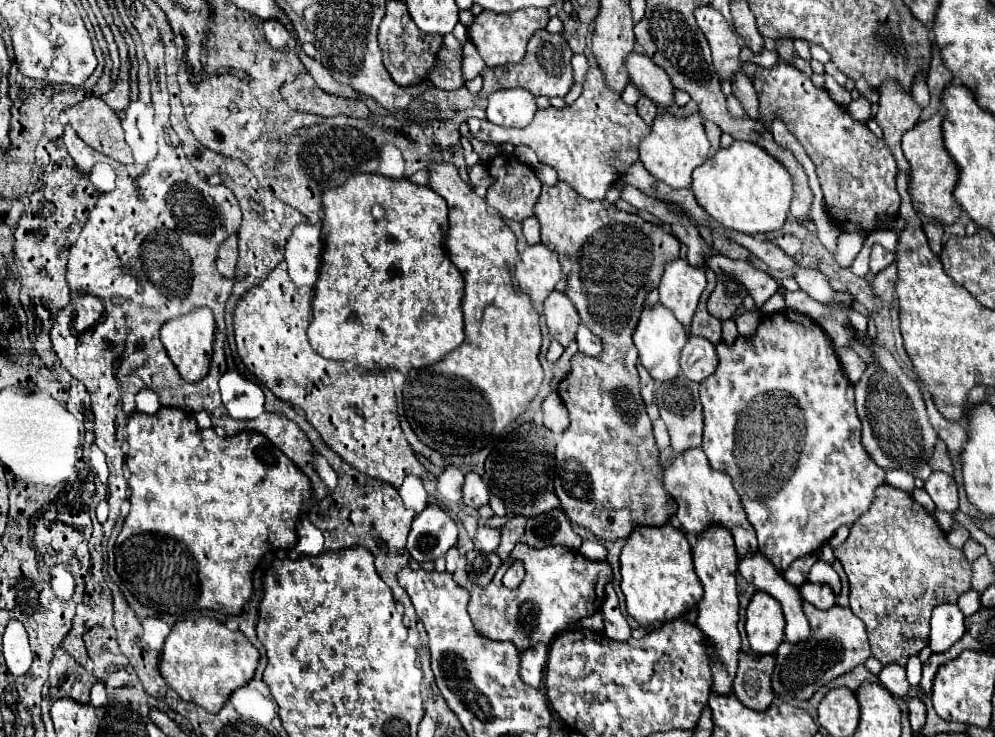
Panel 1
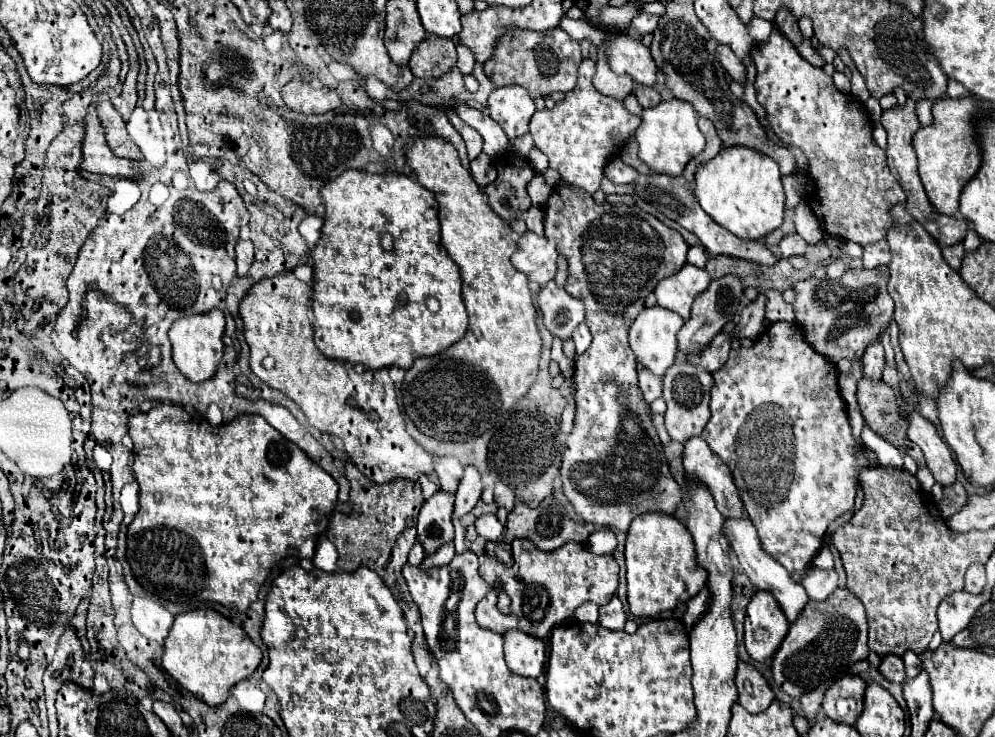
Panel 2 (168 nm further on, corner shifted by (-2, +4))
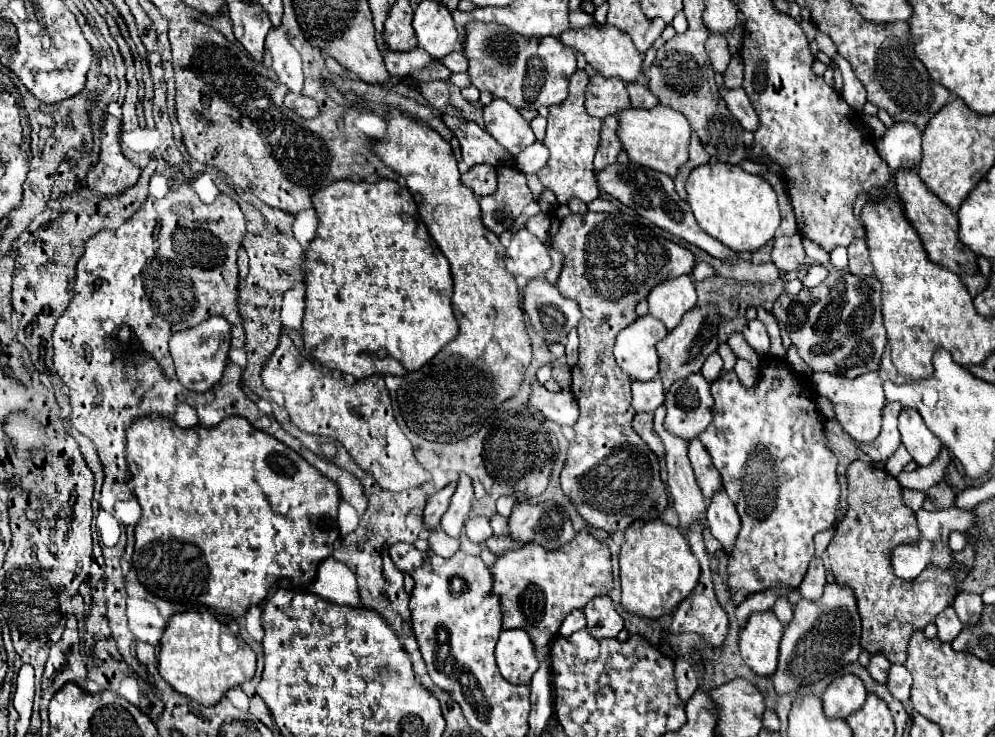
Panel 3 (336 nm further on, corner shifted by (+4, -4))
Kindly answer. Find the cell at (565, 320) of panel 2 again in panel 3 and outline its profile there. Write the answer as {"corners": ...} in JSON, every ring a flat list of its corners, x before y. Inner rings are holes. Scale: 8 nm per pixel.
{"corners":[[533,279,523,291,523,311,533,329,549,343,563,343,581,319,579,305,565,299,547,279]]}

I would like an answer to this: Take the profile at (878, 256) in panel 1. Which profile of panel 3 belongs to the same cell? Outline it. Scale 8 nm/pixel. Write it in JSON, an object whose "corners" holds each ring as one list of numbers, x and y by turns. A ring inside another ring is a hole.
{"corners":[[855,239,849,247,849,271,853,275,873,275,873,265,869,259,869,249,865,239]]}

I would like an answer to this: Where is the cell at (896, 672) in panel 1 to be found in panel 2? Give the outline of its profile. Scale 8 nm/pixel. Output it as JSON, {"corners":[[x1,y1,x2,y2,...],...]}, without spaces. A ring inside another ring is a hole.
{"corners":[[885,655,883,661,881,661,881,665,879,665,879,671,889,681,895,681,895,683,903,683,905,681,903,659,897,657,897,655]]}

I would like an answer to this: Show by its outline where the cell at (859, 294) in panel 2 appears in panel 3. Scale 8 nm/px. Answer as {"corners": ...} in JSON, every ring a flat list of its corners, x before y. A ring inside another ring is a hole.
{"corners":[[833,269,827,275,827,279,813,289,803,287,797,295,783,293,773,305,773,315,787,325,793,345,797,347,801,359,813,371,827,371,855,379,857,375,875,371,879,367,883,349,887,345,887,337,881,315,881,283,875,277,859,277,841,269]]}

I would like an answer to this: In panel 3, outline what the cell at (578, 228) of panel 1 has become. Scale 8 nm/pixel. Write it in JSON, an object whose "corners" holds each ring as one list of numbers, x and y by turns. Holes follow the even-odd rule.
{"corners":[[559,205,559,207,555,207,555,209,551,211,549,217,551,217,551,229,549,229,551,249,563,253,563,269,561,269,561,275,559,275,559,281,557,281,557,289,559,289,559,293,561,293,563,297,569,297,569,299,577,301,579,307,581,307,581,313,583,313,583,317,581,317,581,321,579,321,579,325,577,325,577,331,579,331,579,361,577,361,577,365,573,367,573,387,571,387,571,391,573,391,575,397,577,397,581,415,579,415,577,423,573,425,573,429,575,429,575,443,571,443,571,445,569,445,569,451,567,451,567,461,565,461,565,467,563,467,563,471,561,471,561,489,563,489,563,493,569,497,569,501,575,505,577,513,579,513,591,527,603,529,603,531,607,531,609,535,613,535,613,533,625,531,625,529,627,529,633,521,637,521,637,519,657,519,657,517,661,515,661,511,663,511,663,509,667,507,667,503,669,503,665,485,663,485,663,481,661,481,661,477,659,477,659,459,657,459,657,455,653,455,653,451,647,447,647,443,633,431,633,425,631,425,631,421,633,421,633,417,635,417,635,409,631,407,631,379,629,379,629,375,623,373,623,369,617,365,617,361,615,361,615,357,613,357,615,337,617,337,617,333,619,333,621,329,625,329,627,325,631,325,631,323,637,319,637,315,635,315,637,303,639,303,641,299,645,299,645,297,649,295,649,291,651,291,657,283,667,281,667,279,673,279,673,277,689,275,691,269,693,269,693,265,695,265,695,257,693,257,693,253,691,253,689,249,685,249,685,247,681,247,681,245,677,245,677,243,673,243,673,241,669,241,669,239,665,239,665,237,661,237,661,235,659,235,659,239,657,239,657,233,653,233,653,229,641,225,635,217,625,215,625,213,615,213,615,215,613,215,613,213,591,213,591,211,589,211,589,213,585,213,585,215,575,215,575,213,571,213,565,205]]}

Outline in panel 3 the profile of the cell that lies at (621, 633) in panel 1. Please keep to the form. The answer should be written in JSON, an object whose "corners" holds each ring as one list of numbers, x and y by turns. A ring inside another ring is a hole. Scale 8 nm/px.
{"corners":[[607,595,591,599,585,609,587,617,587,631,595,639,605,639,605,637,617,637,617,633,623,629,623,619,615,611,611,599]]}

